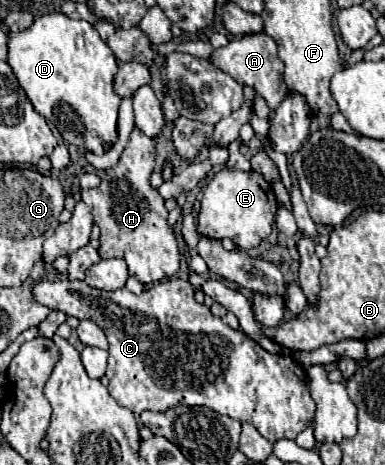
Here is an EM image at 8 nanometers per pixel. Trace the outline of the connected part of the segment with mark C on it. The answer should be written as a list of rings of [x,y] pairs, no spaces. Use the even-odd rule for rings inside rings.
[[[171,277],[151,285],[141,295],[133,295],[125,287],[105,293],[89,287],[85,281],[57,279],[35,283],[31,295],[39,305],[61,309],[77,319],[95,321],[105,331],[109,339],[109,393],[119,405],[133,413],[141,413],[145,409],[165,411],[177,405],[203,405],[219,411],[221,415],[251,423],[271,443],[279,439],[295,439],[315,417],[315,401],[309,393],[305,367],[295,357],[265,351],[247,333],[231,329],[219,317],[211,315],[205,305],[199,305],[193,299],[193,287],[189,281]],[[167,379],[173,379],[173,387],[165,385]]]

